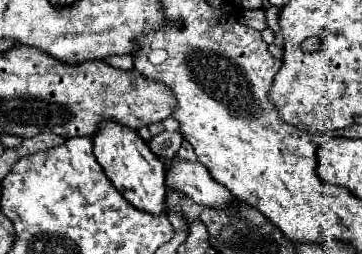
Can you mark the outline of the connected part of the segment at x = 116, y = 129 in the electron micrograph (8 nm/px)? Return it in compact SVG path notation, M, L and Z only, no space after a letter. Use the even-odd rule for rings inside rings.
M113 121L101 123L99 133L93 137L95 157L99 165L105 169L109 181L115 189L139 211L151 215L163 215L167 211L167 185L165 185L165 165L157 155L151 153L149 145L131 129L121 127Z

